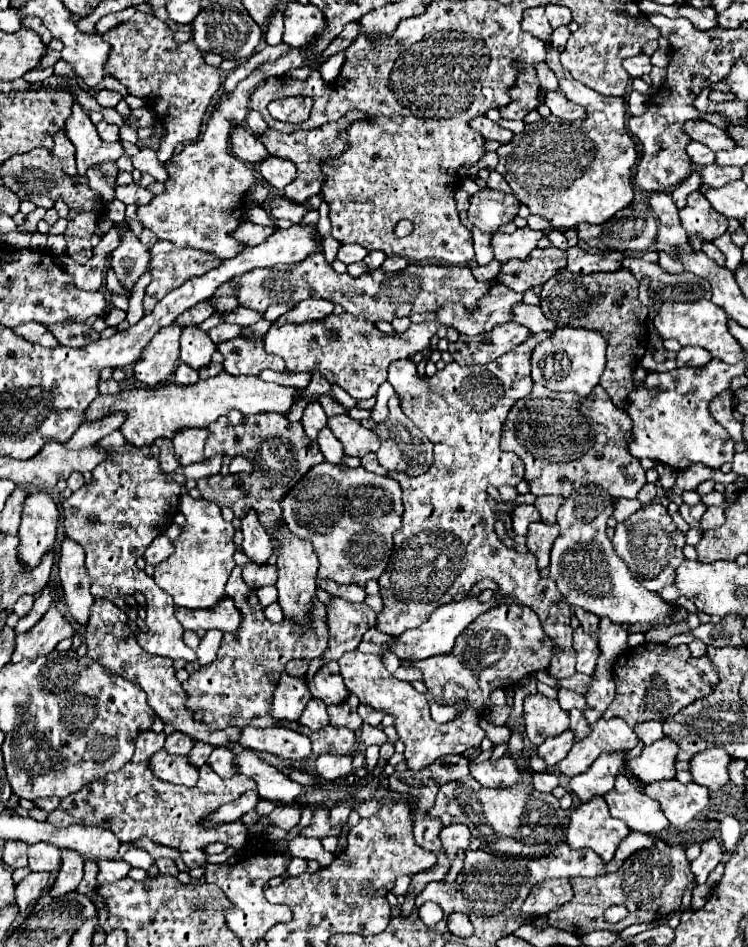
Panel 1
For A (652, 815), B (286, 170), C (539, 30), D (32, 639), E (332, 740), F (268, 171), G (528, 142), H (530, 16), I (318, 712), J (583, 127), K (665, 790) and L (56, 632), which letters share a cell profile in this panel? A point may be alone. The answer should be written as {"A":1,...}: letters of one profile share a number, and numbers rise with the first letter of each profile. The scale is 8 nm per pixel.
{"A":1,"B":2,"C":3,"D":4,"E":5,"F":2,"G":6,"H":3,"I":7,"J":6,"K":8,"L":4}

